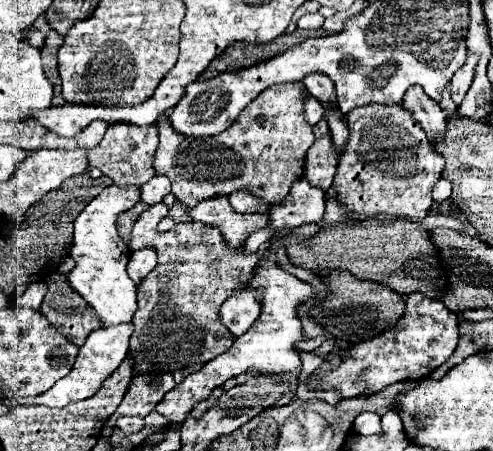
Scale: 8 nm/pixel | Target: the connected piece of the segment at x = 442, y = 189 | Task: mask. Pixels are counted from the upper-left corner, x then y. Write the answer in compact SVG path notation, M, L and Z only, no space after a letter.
M440 179L440 181L434 185L434 189L432 189L432 199L434 199L436 203L442 203L444 199L450 197L450 191L452 191L452 185L450 185L446 179Z

